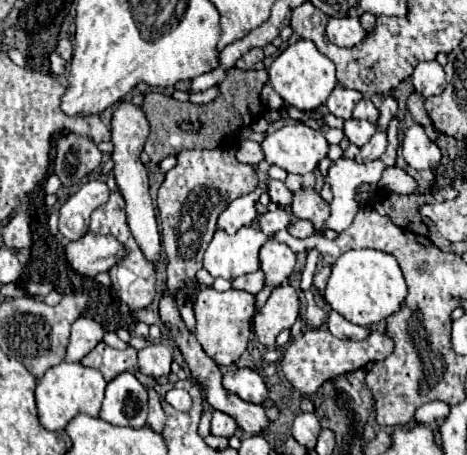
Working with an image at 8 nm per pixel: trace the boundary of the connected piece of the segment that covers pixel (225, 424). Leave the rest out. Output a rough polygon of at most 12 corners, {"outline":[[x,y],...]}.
{"outline":[[222,411],[212,415],[212,435],[232,437],[236,421]]}

